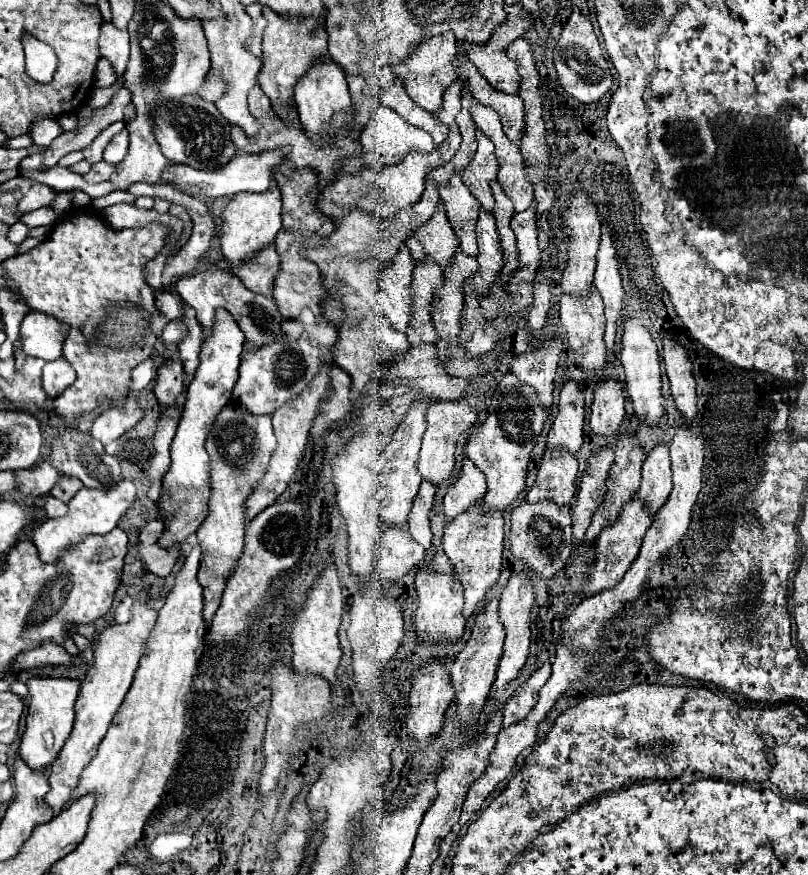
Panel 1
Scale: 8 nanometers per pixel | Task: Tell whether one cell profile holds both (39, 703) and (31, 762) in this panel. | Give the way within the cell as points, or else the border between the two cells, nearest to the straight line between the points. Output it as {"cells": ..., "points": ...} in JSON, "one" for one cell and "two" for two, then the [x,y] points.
{"cells":"one","points":[[38,729]]}

